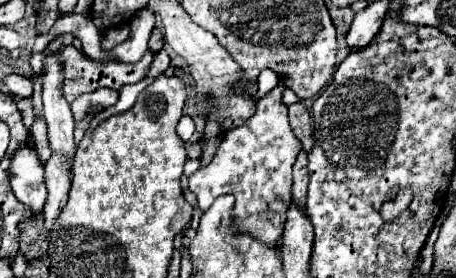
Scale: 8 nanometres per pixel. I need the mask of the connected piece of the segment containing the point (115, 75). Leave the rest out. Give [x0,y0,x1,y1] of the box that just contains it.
[59,46,153,102]

